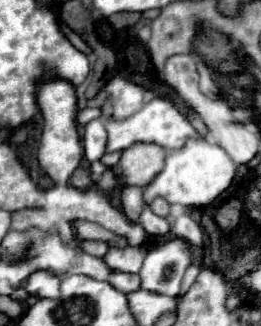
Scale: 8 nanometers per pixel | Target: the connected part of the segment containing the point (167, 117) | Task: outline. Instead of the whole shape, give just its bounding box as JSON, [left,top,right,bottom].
[106,99,196,153]

